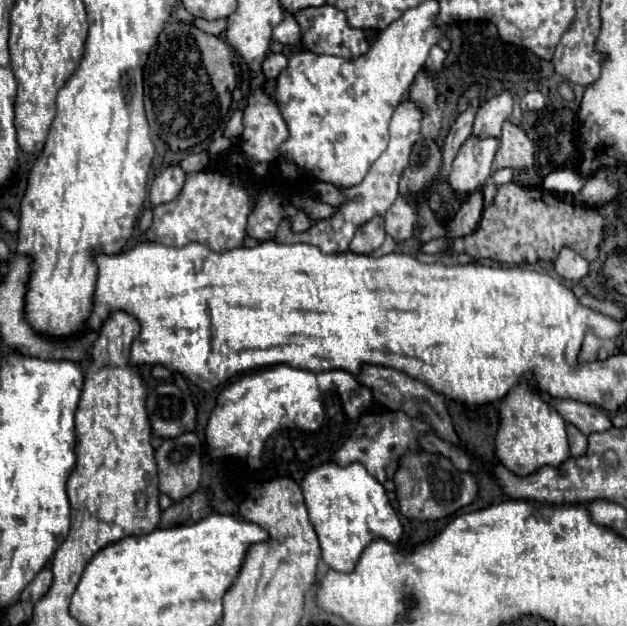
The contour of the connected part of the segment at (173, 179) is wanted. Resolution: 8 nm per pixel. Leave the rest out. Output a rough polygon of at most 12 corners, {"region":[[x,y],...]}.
{"region":[[170,165],[150,185],[152,205],[172,201],[186,173]]}

